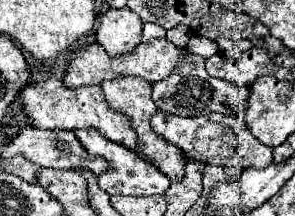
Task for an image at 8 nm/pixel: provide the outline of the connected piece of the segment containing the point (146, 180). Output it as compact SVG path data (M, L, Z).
M76 130L76 138L82 142L82 146L86 148L88 156L92 156L92 158L104 158L108 162L108 170L104 170L98 176L98 186L104 192L108 192L110 196L114 196L114 194L152 196L152 194L164 194L168 190L170 180L164 174L160 174L160 170L156 166L148 164L146 160L140 160L134 152L126 150L124 146L106 140L96 130Z

